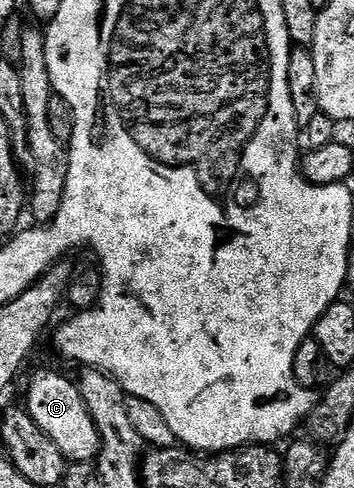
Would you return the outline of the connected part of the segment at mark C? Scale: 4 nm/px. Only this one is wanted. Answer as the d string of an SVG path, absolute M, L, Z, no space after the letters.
M40 370L28 382L28 415L64 454L69 463L92 462L100 453L100 433L86 408L80 387L52 370Z

